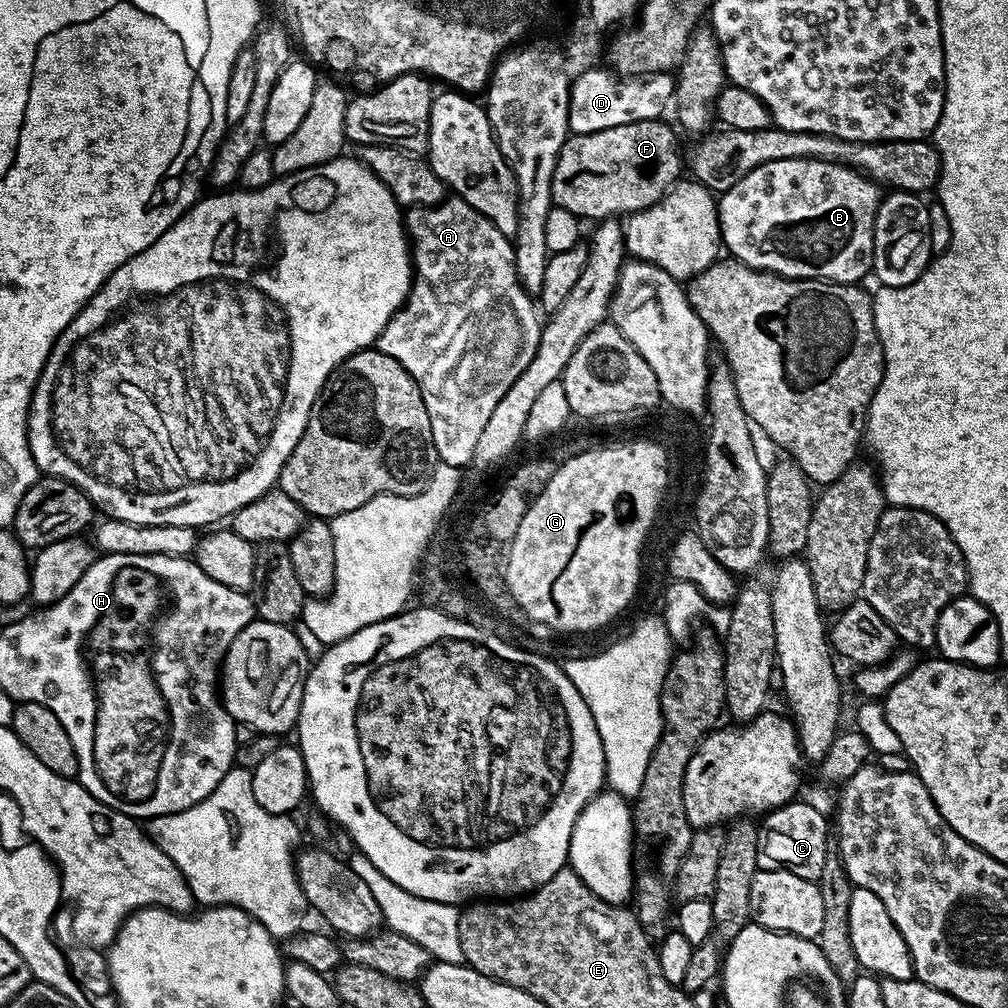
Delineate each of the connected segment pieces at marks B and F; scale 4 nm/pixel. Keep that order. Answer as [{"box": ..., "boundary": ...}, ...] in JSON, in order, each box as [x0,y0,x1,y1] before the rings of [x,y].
[{"box":[719,158,881,284],"boundary":[[[782,158],[782,162],[766,162],[750,170],[730,190],[719,193],[720,239],[731,259],[760,272],[772,272],[791,280],[860,284],[863,276],[872,271],[874,218],[881,199],[881,185],[845,164],[814,158]]]},{"box":[552,119,682,221],"boundary":[[[663,119],[643,120],[626,126],[610,126],[610,130],[598,130],[581,136],[572,134],[564,141],[556,159],[552,175],[552,203],[559,211],[574,214],[581,221],[604,221],[624,218],[635,212],[646,211],[658,203],[674,184],[681,179],[682,148],[676,141],[677,129],[664,124]]]}]

